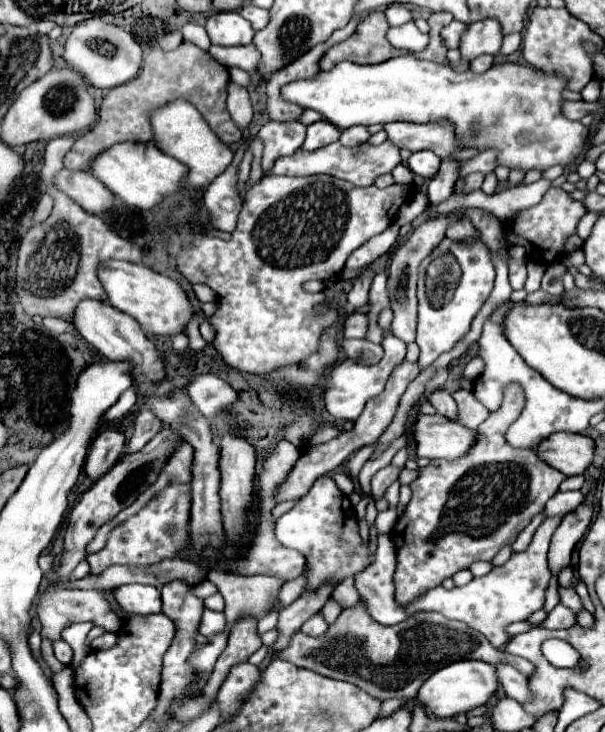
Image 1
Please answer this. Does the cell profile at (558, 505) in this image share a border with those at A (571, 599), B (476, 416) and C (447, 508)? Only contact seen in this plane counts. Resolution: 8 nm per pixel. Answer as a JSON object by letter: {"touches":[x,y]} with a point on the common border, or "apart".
{"A":"apart","B":"apart","C":{"touches":[549,499]}}

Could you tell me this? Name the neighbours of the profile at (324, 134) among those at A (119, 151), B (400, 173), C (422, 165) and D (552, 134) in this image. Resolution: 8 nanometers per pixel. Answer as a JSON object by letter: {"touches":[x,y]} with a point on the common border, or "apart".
{"A":"apart","B":"apart","C":"apart","D":{"touches":[331,123]}}

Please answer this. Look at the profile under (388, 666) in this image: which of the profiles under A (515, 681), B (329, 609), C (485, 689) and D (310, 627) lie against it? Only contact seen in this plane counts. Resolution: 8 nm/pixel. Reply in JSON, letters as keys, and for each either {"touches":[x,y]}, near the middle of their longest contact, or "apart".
{"A":{"touches":[515,667]},"B":{"touches":[336,617]},"C":{"touches":[452,663]},"D":{"touches":[314,635]}}

